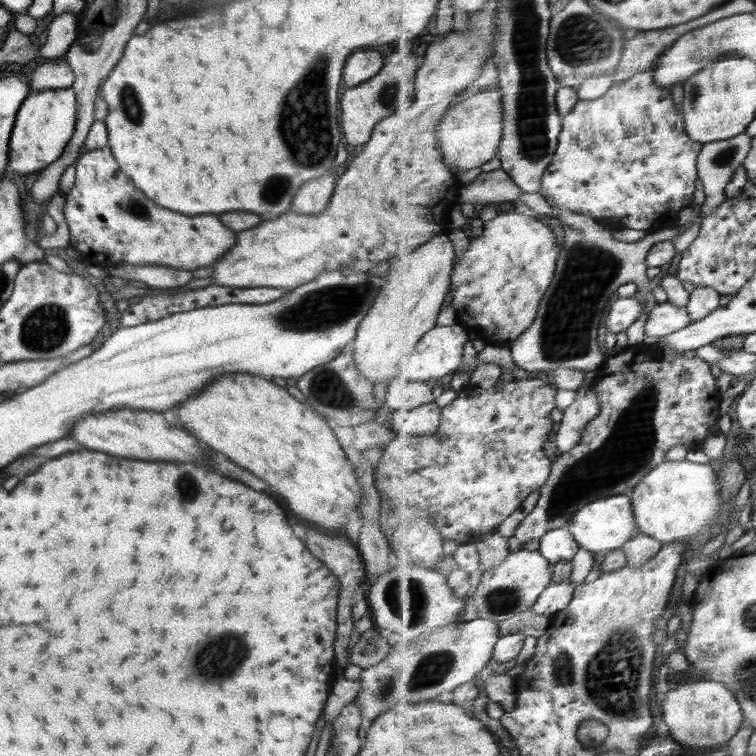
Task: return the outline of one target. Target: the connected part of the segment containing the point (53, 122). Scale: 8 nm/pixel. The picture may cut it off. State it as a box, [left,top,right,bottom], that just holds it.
[9,88,77,174]

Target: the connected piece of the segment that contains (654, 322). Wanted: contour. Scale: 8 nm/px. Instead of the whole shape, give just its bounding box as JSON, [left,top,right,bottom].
[645,303,694,338]

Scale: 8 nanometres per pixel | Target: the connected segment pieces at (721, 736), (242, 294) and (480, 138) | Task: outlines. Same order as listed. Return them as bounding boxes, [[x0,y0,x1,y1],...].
[[663,680,746,748],[116,286,284,327],[437,87,505,170]]

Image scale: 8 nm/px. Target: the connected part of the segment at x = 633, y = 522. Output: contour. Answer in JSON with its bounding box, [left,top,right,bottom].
[568,493,641,553]

